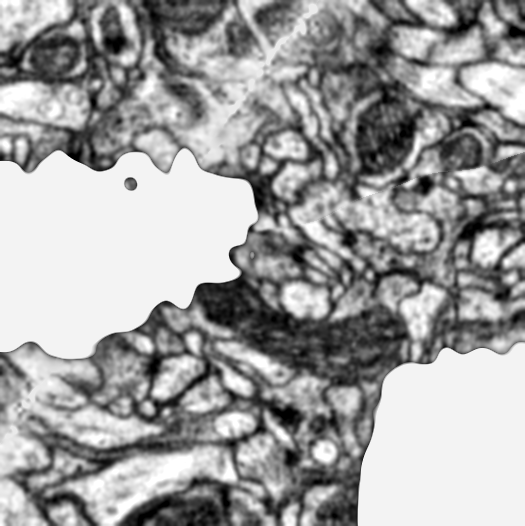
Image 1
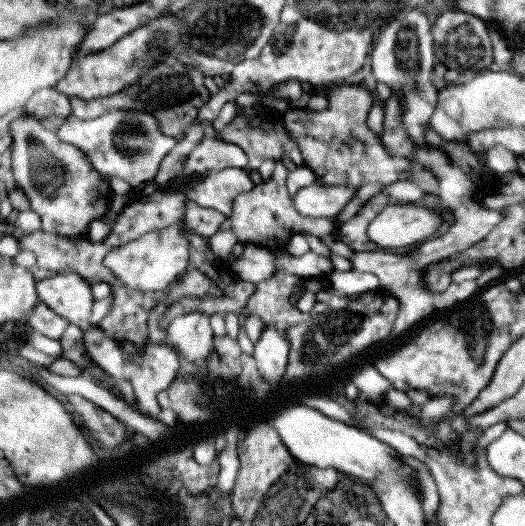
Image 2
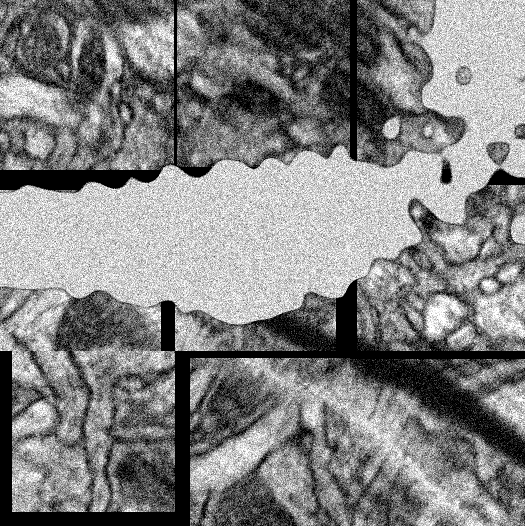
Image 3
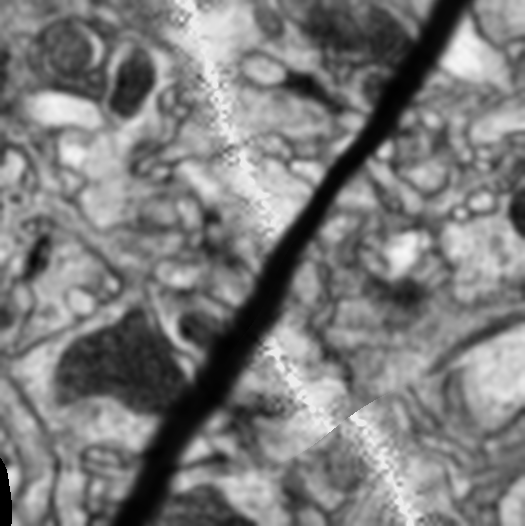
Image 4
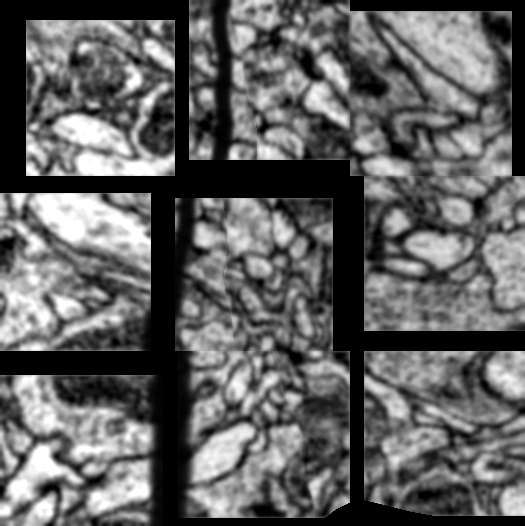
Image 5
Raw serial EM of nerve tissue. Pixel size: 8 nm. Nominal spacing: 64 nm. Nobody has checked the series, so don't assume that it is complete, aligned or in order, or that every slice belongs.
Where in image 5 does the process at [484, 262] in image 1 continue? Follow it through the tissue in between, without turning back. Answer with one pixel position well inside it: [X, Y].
[443, 248]

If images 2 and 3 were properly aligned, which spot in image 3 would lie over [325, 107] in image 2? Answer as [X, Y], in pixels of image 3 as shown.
[164, 102]

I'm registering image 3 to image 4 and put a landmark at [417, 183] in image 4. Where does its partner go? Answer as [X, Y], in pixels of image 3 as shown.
[449, 249]

